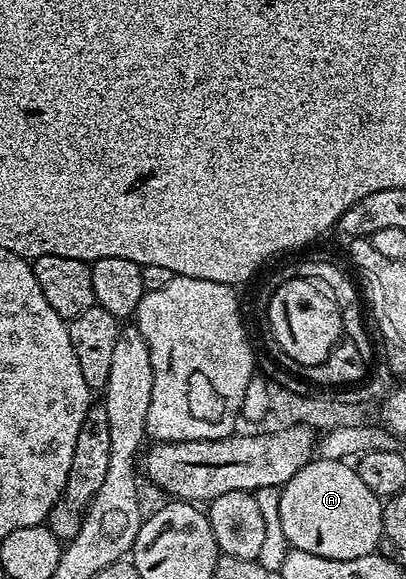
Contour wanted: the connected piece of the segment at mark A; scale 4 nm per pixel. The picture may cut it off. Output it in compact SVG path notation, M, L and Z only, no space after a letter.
M311 459L280 489L280 527L284 531L287 546L323 559L350 560L373 554L377 541L383 535L383 508L383 502L372 491L368 491L368 486L360 479L357 468L345 460Z

